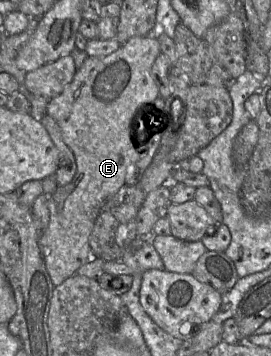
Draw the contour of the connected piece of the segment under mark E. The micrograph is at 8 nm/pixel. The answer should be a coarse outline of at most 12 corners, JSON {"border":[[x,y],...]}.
{"border":[[156,37],[88,57],[48,100],[76,174],[39,237],[54,286],[97,258],[102,206],[137,184]]}

